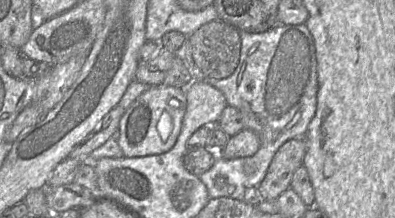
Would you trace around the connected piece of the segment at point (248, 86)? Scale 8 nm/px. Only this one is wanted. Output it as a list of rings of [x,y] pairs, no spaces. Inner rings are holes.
[[[306,23],[297,24],[297,25],[276,25],[273,28],[271,28],[263,33],[249,33],[249,32],[245,32],[245,31],[239,31],[239,32],[240,32],[240,37],[241,37],[241,51],[240,51],[239,61],[238,61],[238,64],[237,64],[233,74],[225,79],[218,80],[218,79],[212,79],[212,78],[205,77],[202,74],[202,72],[200,71],[200,69],[196,66],[196,64],[193,60],[193,57],[191,55],[191,46],[190,46],[189,71],[191,73],[193,81],[206,82],[206,83],[210,84],[211,86],[215,87],[216,89],[218,89],[219,91],[221,91],[224,94],[224,96],[226,97],[227,104],[229,106],[237,108],[243,114],[243,116],[245,118],[246,129],[253,130],[258,135],[258,137],[260,139],[259,150],[253,156],[250,156],[250,157],[243,157],[243,158],[236,158],[236,159],[229,160],[229,159],[224,159],[221,156],[218,156],[216,153],[216,160],[215,160],[213,166],[211,167],[211,169],[208,170],[207,172],[201,174],[200,176],[198,176],[199,180],[203,184],[205,184],[205,186],[208,190],[208,194],[209,194],[210,199],[231,198],[234,200],[243,201],[245,191],[248,188],[254,188],[254,187],[257,188],[258,185],[263,181],[263,179],[265,178],[267,171],[269,169],[270,163],[271,163],[274,155],[278,151],[278,149],[284,143],[286,143],[287,141],[289,141],[291,139],[304,139],[305,138],[309,123],[311,122],[313,117],[315,116],[316,109],[317,109],[317,93],[318,93],[319,86],[318,86],[316,50],[315,50],[313,36],[310,33],[309,29],[307,28]],[[218,177],[225,178],[224,187],[222,187],[222,188],[216,186],[215,180]]]

